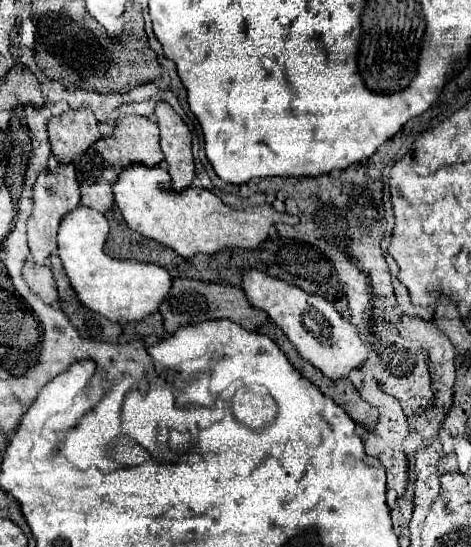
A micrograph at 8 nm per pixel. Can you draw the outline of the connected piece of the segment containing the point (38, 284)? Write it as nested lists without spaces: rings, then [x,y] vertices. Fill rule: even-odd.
[[[29,260],[23,268],[23,278],[45,304],[57,304],[57,288],[49,266],[39,266]]]

